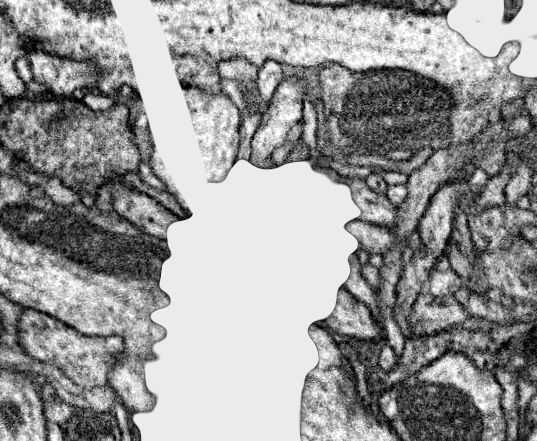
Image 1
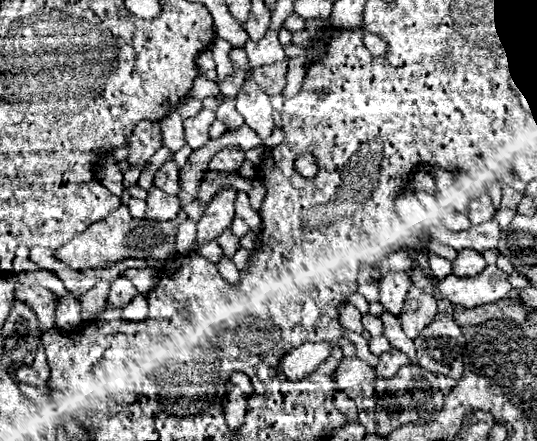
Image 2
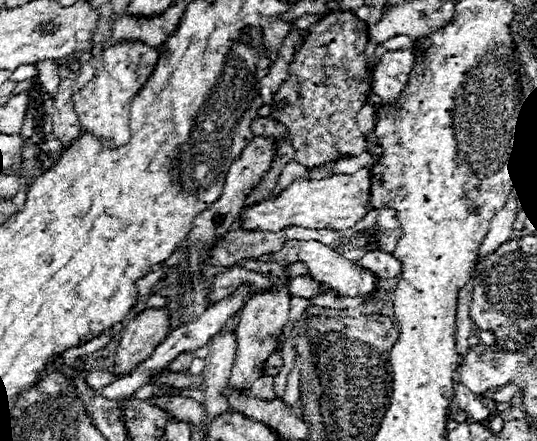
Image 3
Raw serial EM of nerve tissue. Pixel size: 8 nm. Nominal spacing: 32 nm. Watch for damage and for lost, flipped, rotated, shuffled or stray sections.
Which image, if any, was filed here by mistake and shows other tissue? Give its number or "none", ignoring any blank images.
2

